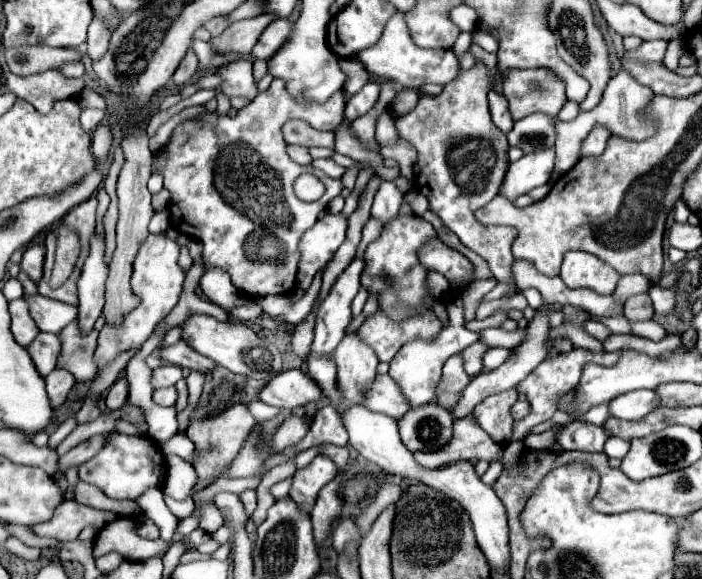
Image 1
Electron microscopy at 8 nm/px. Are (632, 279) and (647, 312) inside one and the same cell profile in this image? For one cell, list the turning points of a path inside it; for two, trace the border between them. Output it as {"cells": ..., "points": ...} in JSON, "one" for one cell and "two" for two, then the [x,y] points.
{"cells":"two","points":[[623,307],[628,299],[635,298],[637,294],[648,291]]}

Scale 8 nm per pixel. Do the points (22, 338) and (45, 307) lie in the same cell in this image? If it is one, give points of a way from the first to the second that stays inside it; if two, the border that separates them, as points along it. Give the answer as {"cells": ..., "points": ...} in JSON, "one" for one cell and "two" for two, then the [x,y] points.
{"cells":"two","points":[[26,299],[29,305],[29,312],[31,313],[32,319],[35,321],[35,324],[39,327],[40,332]]}

